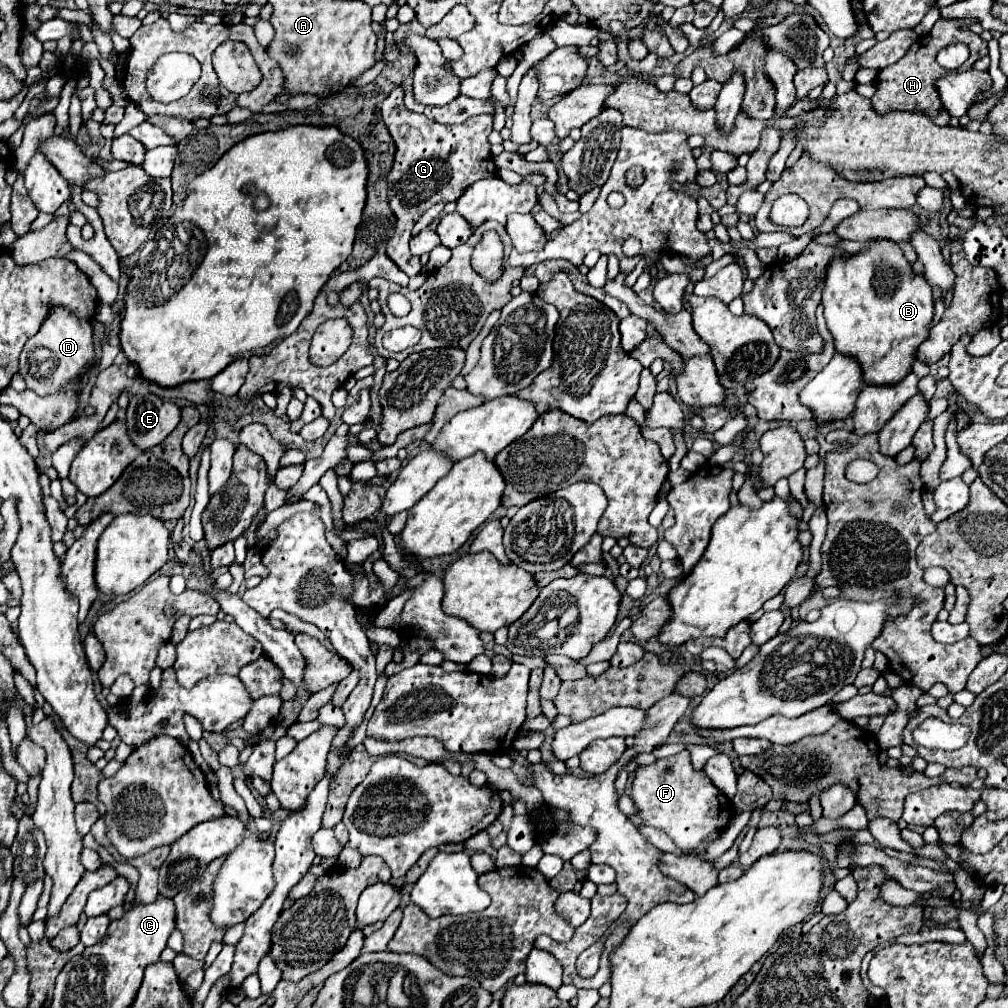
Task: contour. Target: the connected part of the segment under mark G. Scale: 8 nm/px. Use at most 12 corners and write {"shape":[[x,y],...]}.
{"shape":[[394,87],[382,119],[396,143],[386,255],[422,269],[410,231],[436,203],[498,175],[492,115],[440,125]]}

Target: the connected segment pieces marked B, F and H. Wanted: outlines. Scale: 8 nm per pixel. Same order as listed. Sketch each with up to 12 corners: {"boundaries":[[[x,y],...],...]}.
{"boundaries":[[[898,243],[826,267],[836,351],[868,385],[904,379],[934,315]],[[690,751],[642,765],[630,799],[680,849],[728,829],[734,805]],[[938,19],[908,53],[878,71],[874,111],[928,111],[950,123],[936,81],[940,49],[966,43],[970,69],[988,55],[968,19]]]}

